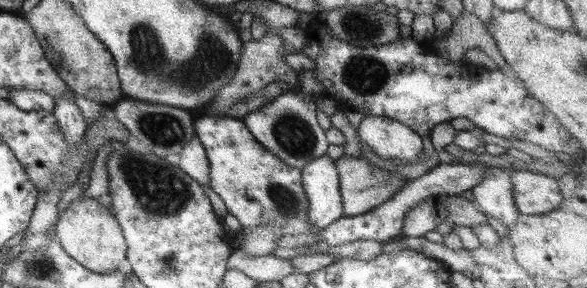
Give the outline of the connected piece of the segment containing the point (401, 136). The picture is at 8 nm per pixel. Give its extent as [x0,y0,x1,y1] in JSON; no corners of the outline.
[357,115,423,163]

